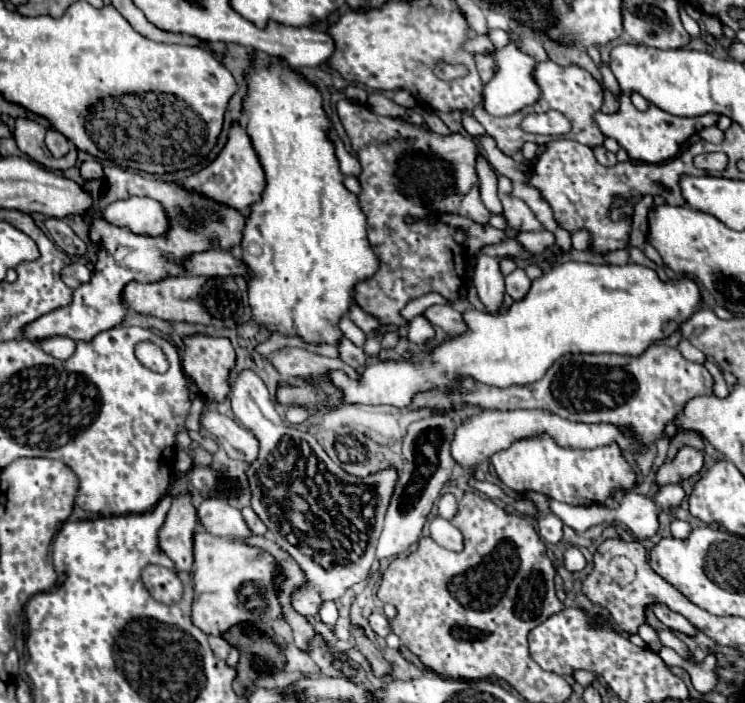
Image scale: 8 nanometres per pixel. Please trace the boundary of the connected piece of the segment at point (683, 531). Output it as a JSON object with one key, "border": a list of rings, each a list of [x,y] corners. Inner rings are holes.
{"border":[[[674,520],[674,522],[670,524],[670,532],[672,532],[674,538],[688,538],[690,530],[692,530],[690,524],[688,524],[688,522],[682,522],[682,520]]]}

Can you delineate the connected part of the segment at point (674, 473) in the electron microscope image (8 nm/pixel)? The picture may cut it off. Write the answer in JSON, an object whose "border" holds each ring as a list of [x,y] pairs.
{"border":[[[684,446],[684,448],[680,448],[680,452],[676,454],[674,460],[668,460],[660,466],[656,480],[660,486],[678,484],[680,480],[686,480],[686,478],[698,474],[702,466],[704,466],[704,454],[696,448]]]}

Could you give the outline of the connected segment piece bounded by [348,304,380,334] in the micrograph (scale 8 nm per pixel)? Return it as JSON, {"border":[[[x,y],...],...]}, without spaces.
{"border":[[[352,304],[352,306],[350,306],[348,318],[350,318],[358,328],[362,328],[366,334],[368,334],[368,332],[372,332],[372,330],[376,330],[376,328],[380,326],[380,322],[378,322],[374,316],[366,314],[366,312],[364,312],[360,306],[356,306],[356,304]]]}

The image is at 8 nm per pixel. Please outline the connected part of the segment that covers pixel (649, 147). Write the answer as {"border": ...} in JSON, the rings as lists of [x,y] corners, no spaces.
{"border":[[[624,94],[620,96],[620,112],[610,114],[610,116],[602,114],[602,112],[594,114],[594,120],[604,136],[614,138],[620,144],[620,148],[624,148],[628,152],[630,160],[640,160],[646,164],[658,164],[658,162],[666,162],[666,160],[674,158],[682,150],[682,146],[690,140],[690,136],[694,136],[696,132],[700,132],[706,126],[716,124],[718,118],[720,118],[718,114],[704,114],[698,118],[680,118],[680,116],[672,116],[652,104],[646,112],[640,112],[632,106],[630,98]]]}

